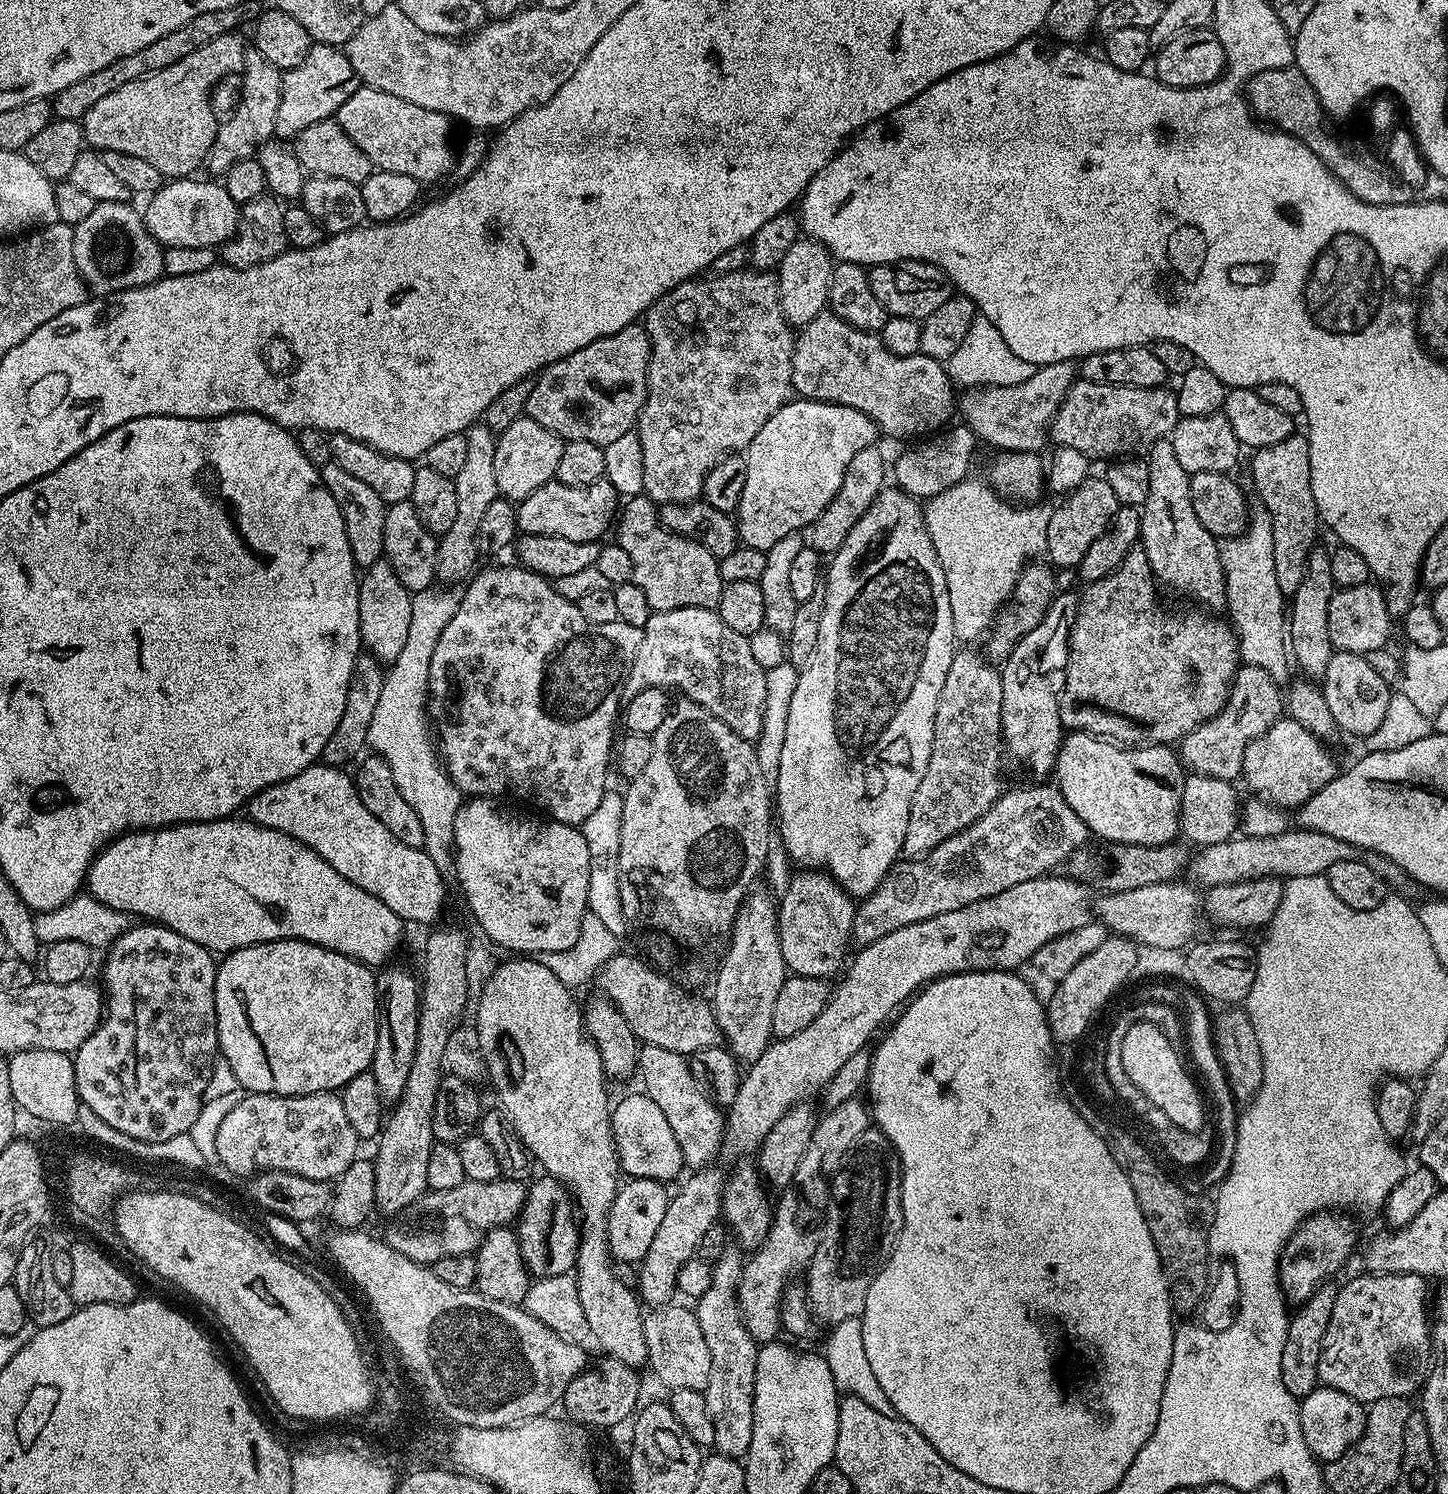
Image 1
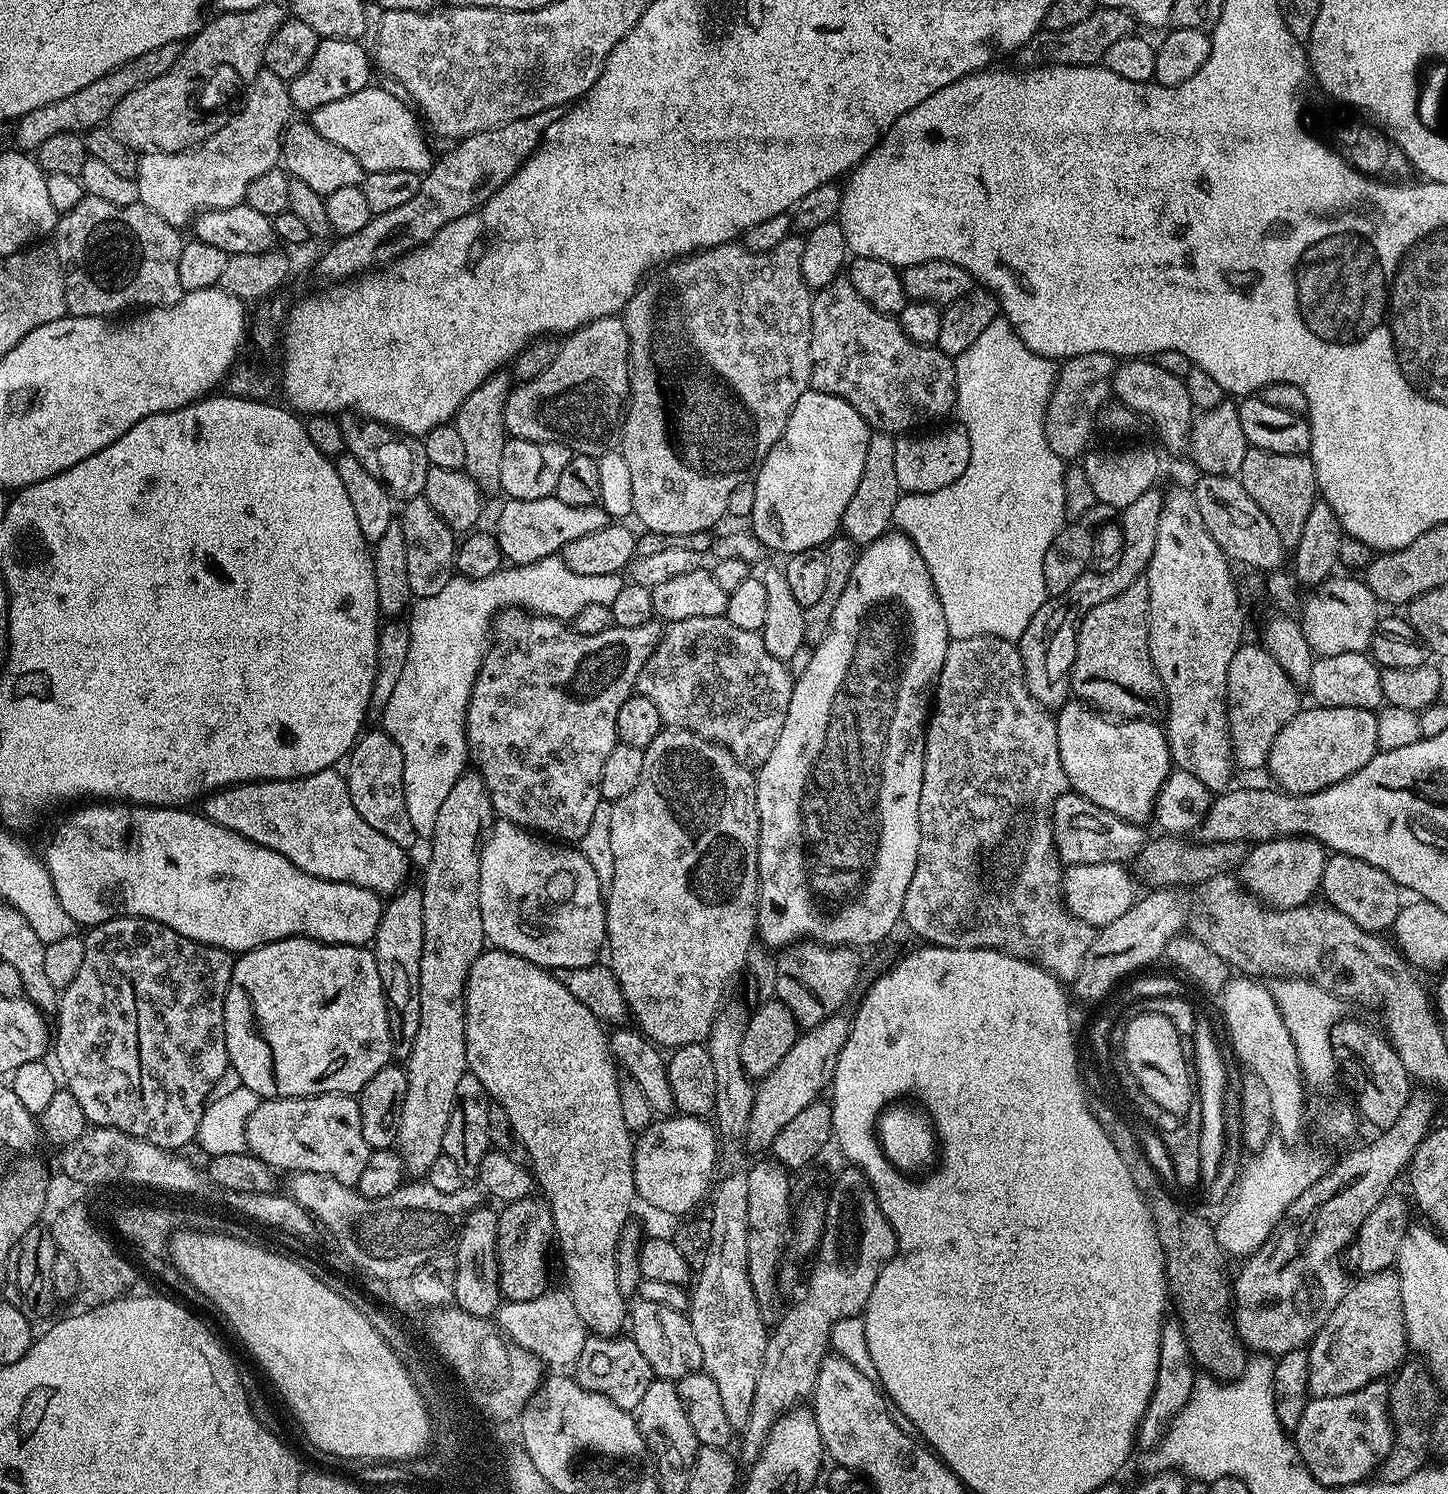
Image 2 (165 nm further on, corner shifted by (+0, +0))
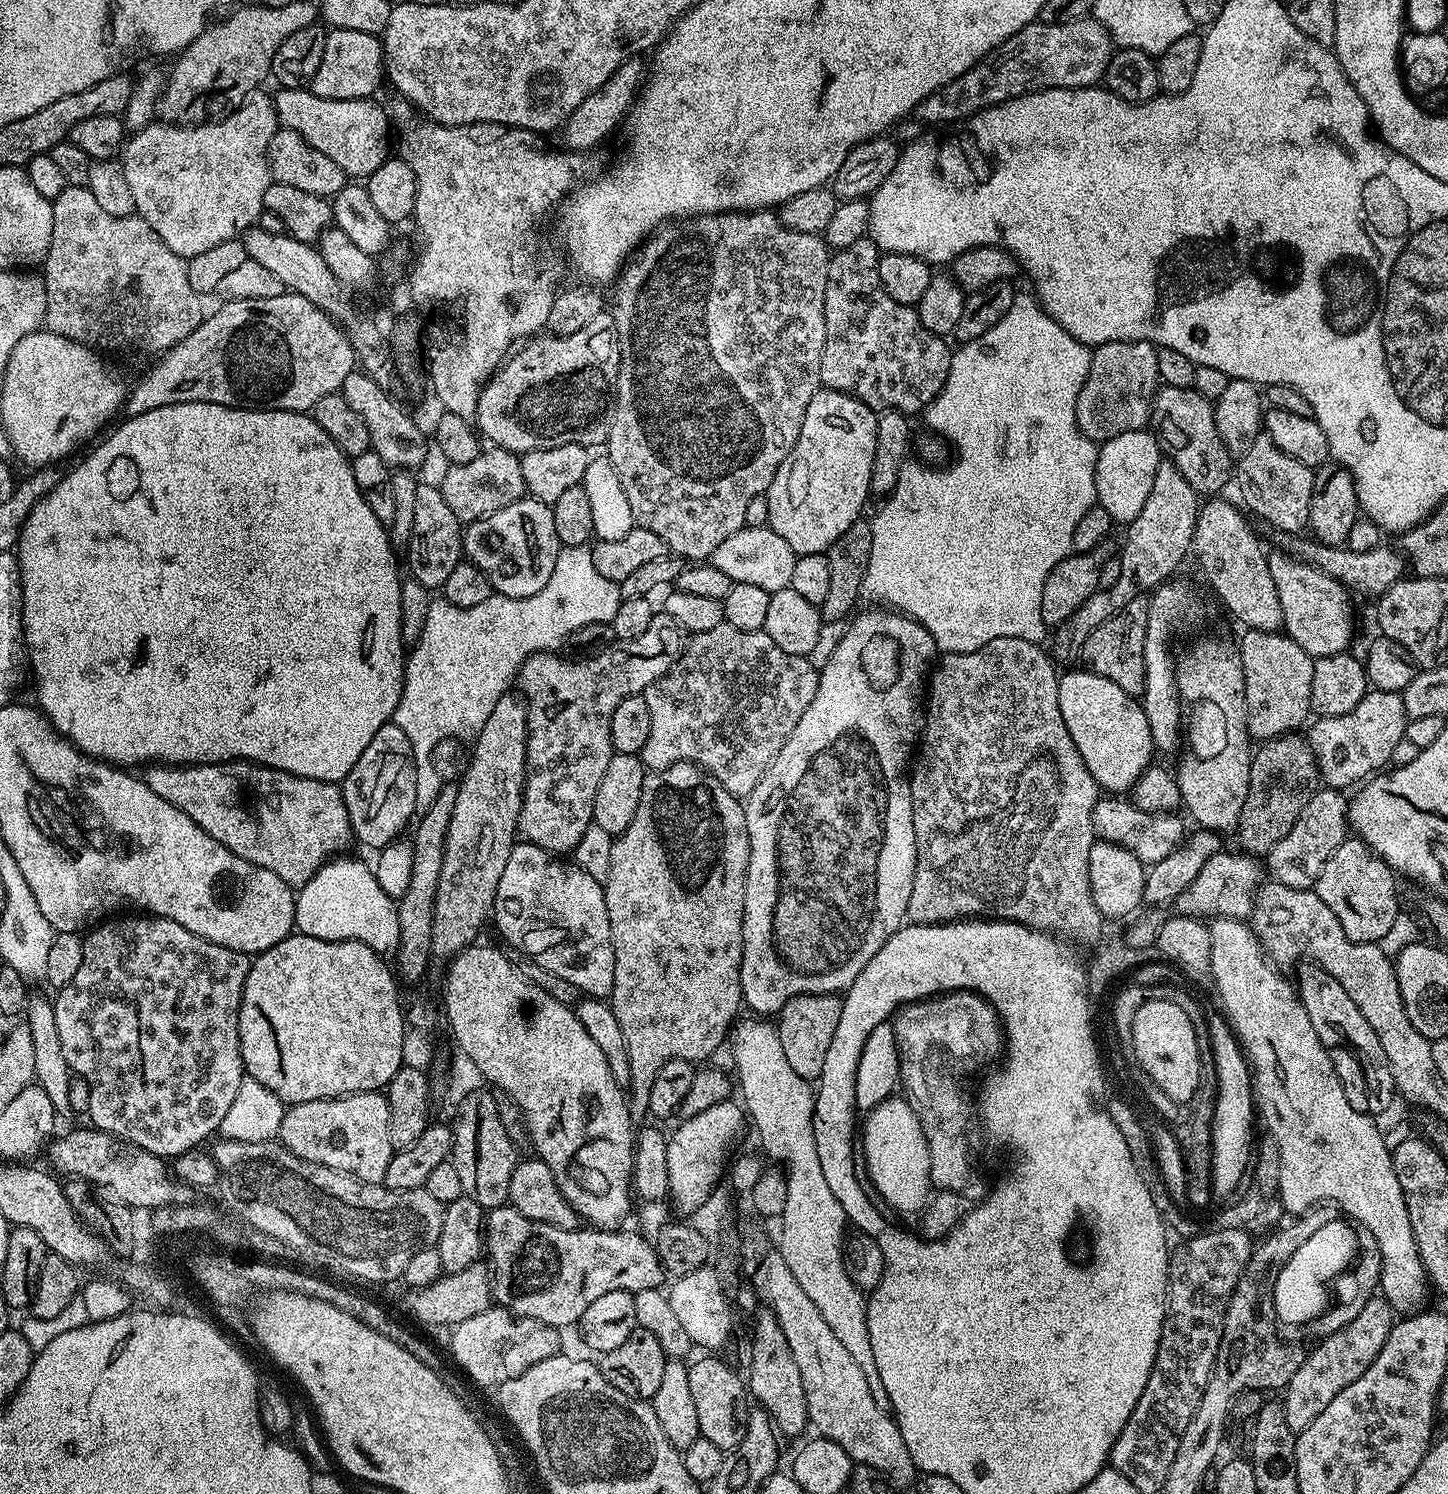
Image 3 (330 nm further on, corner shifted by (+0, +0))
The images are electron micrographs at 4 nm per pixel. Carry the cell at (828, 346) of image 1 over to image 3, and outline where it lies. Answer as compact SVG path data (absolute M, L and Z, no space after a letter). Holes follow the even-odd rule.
M870 238L860 239L852 246L833 251L828 262L824 317L826 318L826 342L822 346L820 383L825 389L853 396L867 408L881 412L903 412L912 418L923 413L932 399L942 390L950 374L953 349L943 336L935 336L922 326L915 307L894 302L878 278L878 262L881 251Z

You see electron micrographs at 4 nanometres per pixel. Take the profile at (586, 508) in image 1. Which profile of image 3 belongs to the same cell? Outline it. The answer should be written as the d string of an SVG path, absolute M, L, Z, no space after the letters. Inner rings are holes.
M531 498L514 502L481 520L471 521L463 534L467 563L478 566L492 584L493 593L506 598L530 598L530 594L538 594L538 590L550 582L554 562L558 562L562 547L558 530L554 530L551 507Z

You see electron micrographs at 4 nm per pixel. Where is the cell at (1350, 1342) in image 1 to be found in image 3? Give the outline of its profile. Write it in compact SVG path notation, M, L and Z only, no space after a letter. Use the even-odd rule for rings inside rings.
M1373 1295L1372 1299L1366 1302L1366 1306L1362 1306L1354 1322L1334 1334L1323 1337L1319 1341L1320 1345L1312 1353L1309 1351L1305 1355L1298 1370L1294 1370L1294 1378L1290 1378L1288 1385L1282 1389L1286 1422L1290 1422L1292 1432L1299 1434L1306 1430L1306 1426L1310 1426L1310 1422L1314 1422L1314 1418L1318 1418L1318 1414L1322 1414L1322 1410L1326 1410L1330 1402L1334 1402L1339 1392L1346 1390L1350 1382L1358 1382L1358 1378L1366 1374L1370 1362L1374 1362L1382 1346L1386 1346L1386 1338L1393 1323L1394 1313L1388 1301L1383 1295Z

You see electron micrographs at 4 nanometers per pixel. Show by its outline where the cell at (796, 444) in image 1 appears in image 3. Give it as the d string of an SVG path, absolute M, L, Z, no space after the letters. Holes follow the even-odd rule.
M821 390L814 394L814 398L810 398L810 406L806 406L806 418L802 418L802 430L798 434L798 442L794 442L794 446L790 450L790 454L778 466L778 470L774 474L774 482L770 482L768 491L768 523L767 527L774 530L774 534L778 534L790 545L790 550L794 550L797 556L805 556L806 554L818 554L819 552L827 553L829 546L834 542L838 542L838 538L842 538L842 534L846 534L846 530L850 530L850 526L854 521L861 519L865 515L864 503L870 500L872 491L872 471L874 470L874 446L876 445L876 421L877 413L871 408L867 408L862 402L858 402L853 396L847 396L841 392L833 392L831 390Z

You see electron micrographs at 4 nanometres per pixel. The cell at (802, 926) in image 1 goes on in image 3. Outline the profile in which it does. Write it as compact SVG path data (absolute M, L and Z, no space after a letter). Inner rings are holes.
M827 992L813 996L795 996L781 1006L778 1013L778 1027L782 1038L782 1051L794 1074L809 1082L819 1081L822 1066L826 1063L826 1054L830 1050L830 1041L834 1030L838 1030L838 1021L842 1019L843 999L839 995Z

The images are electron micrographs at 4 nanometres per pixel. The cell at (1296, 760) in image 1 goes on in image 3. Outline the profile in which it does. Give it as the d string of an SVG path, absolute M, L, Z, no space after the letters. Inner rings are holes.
M1369 690L1362 702L1350 710L1350 714L1313 719L1307 729L1306 739L1316 756L1321 781L1329 788L1348 790L1348 787L1351 789L1379 773L1387 765L1384 763L1393 759L1394 746L1405 740L1404 731L1408 722L1399 692L1375 690Z

